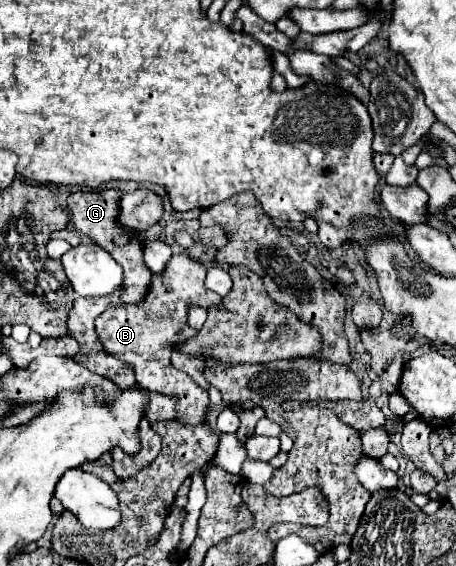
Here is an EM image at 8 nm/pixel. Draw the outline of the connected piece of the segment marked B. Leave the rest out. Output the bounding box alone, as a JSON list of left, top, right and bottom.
[95,253,219,423]

